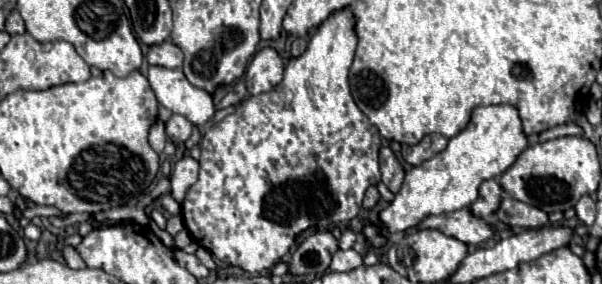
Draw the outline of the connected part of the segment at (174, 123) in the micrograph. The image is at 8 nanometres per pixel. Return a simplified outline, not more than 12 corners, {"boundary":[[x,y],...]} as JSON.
{"boundary":[[174,114],[166,122],[166,136],[186,142],[192,134],[192,124],[184,116]]}

